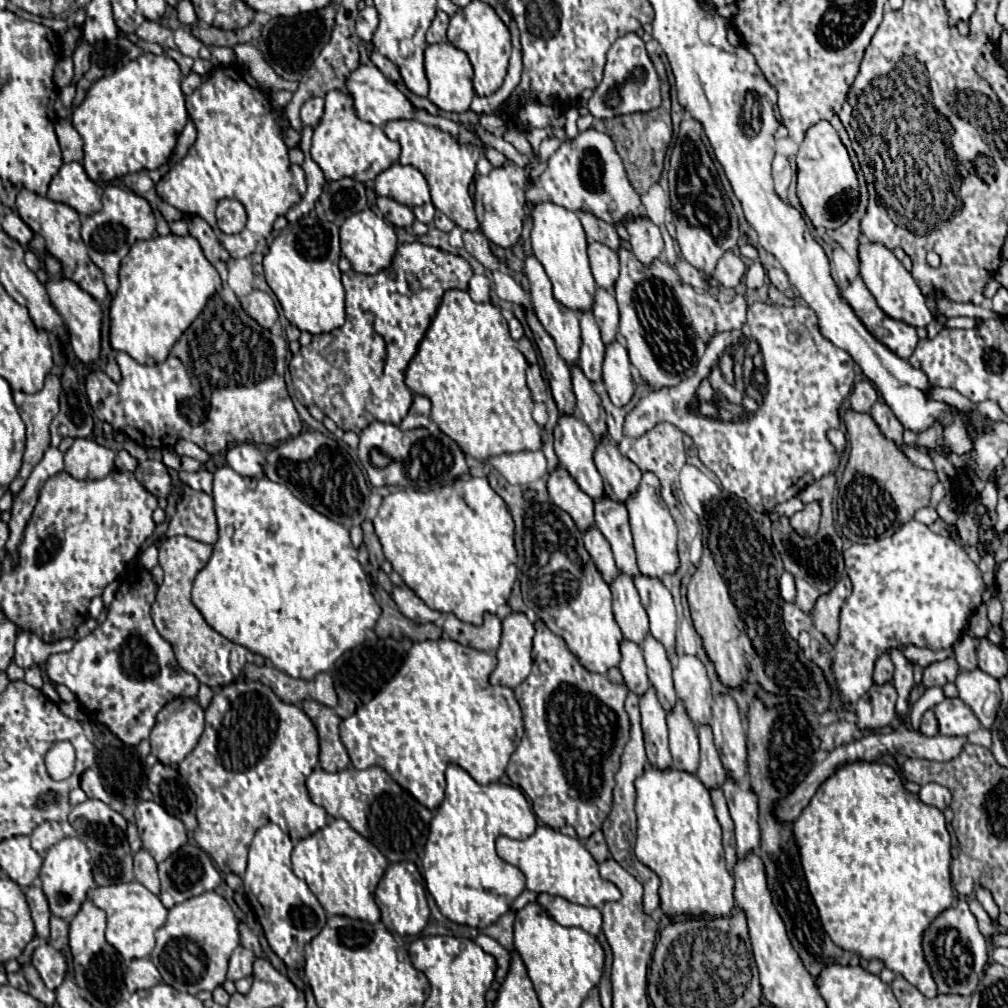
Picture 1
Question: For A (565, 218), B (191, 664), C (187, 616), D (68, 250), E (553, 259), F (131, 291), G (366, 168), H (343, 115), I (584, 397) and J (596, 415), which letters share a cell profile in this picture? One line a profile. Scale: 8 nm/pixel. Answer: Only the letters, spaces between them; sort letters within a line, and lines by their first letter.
A E
B C
D
F
G H
I J

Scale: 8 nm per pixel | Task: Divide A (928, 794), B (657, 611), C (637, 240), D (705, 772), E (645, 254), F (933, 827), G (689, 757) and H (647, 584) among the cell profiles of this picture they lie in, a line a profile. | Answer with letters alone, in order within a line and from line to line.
A
B H
C E
D
F
G

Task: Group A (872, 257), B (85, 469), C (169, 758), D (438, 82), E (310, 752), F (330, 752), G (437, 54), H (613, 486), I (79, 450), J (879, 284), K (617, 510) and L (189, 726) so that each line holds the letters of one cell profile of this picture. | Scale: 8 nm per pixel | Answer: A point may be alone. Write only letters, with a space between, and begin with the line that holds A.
A J
B I
C L
D G
E
F
H
K

